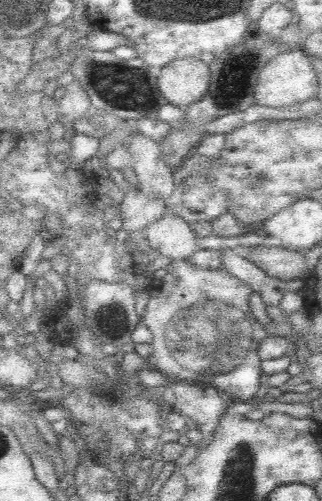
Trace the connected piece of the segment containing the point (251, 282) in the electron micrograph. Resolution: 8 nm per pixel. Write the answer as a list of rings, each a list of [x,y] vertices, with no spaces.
[[[238,247],[234,251],[226,251],[222,253],[222,267],[226,271],[230,271],[234,277],[238,277],[244,285],[248,285],[252,291],[256,291],[258,295],[262,295],[262,287],[266,285],[266,279],[268,275],[258,269],[256,265],[252,265],[248,259],[246,259],[246,253],[248,249],[246,247]]]

